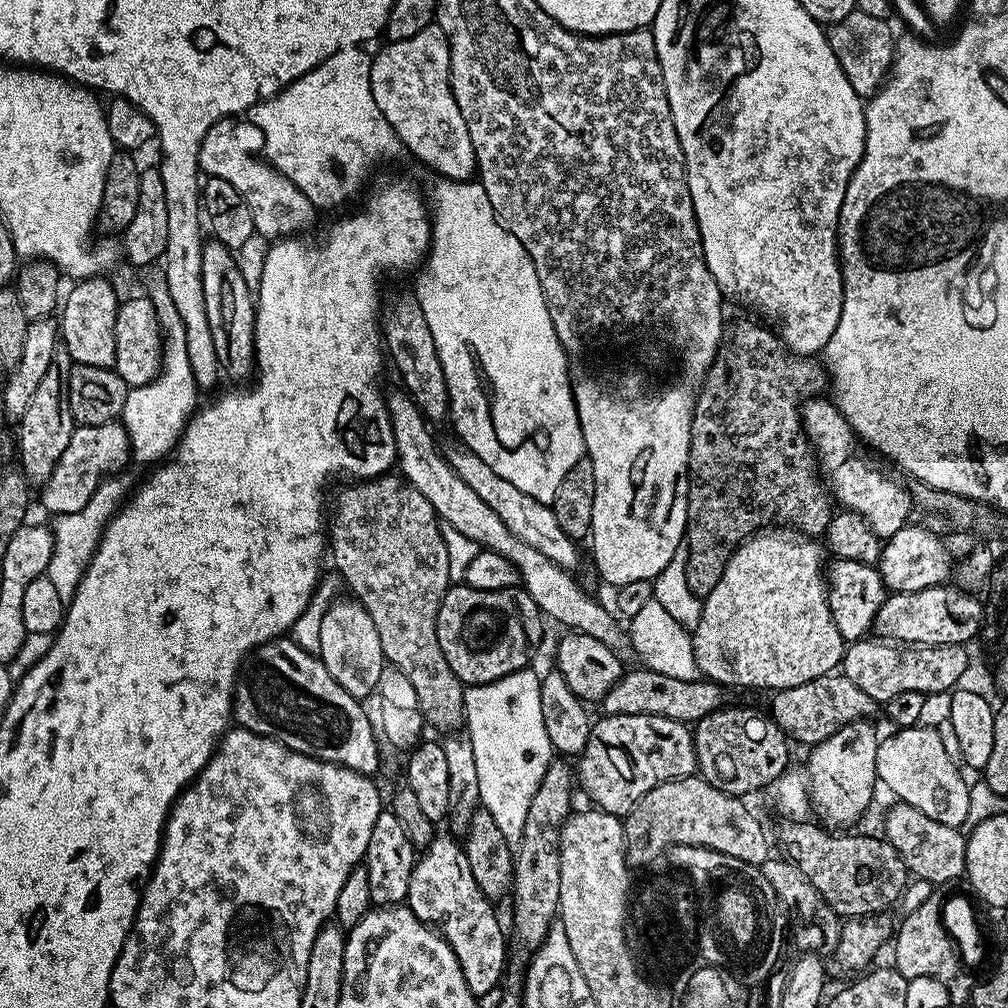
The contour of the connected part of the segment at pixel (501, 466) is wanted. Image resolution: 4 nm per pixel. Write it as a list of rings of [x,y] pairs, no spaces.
[[[437,179],[430,196],[430,223],[432,225],[432,238],[428,255],[422,261],[419,269],[420,277],[416,280],[414,295],[416,301],[422,306],[422,314],[426,314],[426,326],[430,326],[430,334],[434,334],[434,346],[438,350],[438,358],[442,362],[442,374],[446,374],[448,387],[448,411],[450,424],[456,427],[456,432],[464,447],[468,448],[494,474],[502,474],[506,482],[514,482],[522,494],[530,494],[538,502],[551,505],[558,486],[562,486],[562,478],[580,460],[585,459],[584,439],[582,426],[578,422],[578,410],[574,395],[573,377],[568,377],[569,353],[564,351],[560,344],[558,334],[554,330],[554,322],[550,322],[550,310],[546,306],[546,298],[542,294],[542,286],[538,282],[538,270],[534,270],[534,262],[530,254],[526,254],[526,246],[506,230],[498,222],[494,214],[494,206],[490,206],[490,198],[486,198],[486,190],[478,182],[461,182],[458,180]]]

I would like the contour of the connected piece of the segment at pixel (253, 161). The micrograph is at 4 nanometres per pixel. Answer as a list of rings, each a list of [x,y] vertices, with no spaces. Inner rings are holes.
[[[231,119],[219,120],[206,134],[200,151],[200,171],[208,176],[226,178],[250,206],[250,218],[254,218],[257,237],[265,236],[265,241],[275,242],[281,238],[292,238],[303,228],[312,224],[314,205],[306,194],[290,178],[273,168],[267,159],[255,156],[250,149],[244,148],[242,141],[236,137],[236,128]]]

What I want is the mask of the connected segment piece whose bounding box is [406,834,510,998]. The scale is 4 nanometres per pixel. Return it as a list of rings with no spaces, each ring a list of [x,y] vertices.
[[[436,834],[428,848],[419,853],[414,870],[410,874],[410,890],[406,906],[424,924],[435,926],[445,942],[454,950],[454,958],[458,958],[458,966],[462,966],[462,978],[466,978],[466,986],[473,996],[483,998],[487,992],[495,993],[501,987],[506,975],[506,965],[510,959],[508,944],[504,941],[506,928],[500,925],[496,917],[493,901],[486,899],[478,884],[474,882],[473,871],[470,870],[464,845],[455,835]]]

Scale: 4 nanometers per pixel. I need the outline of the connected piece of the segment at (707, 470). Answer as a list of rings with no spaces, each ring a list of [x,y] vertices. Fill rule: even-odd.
[[[744,320],[733,332],[731,329],[727,333],[726,339],[721,343],[720,351],[716,353],[715,362],[708,368],[707,376],[703,377],[701,384],[704,385],[700,388],[700,396],[698,392],[695,397],[692,409],[692,433],[690,434],[690,454],[688,455],[686,582],[690,582],[690,590],[694,590],[694,594],[701,598],[708,596],[710,590],[714,590],[714,586],[718,586],[730,558],[748,537],[755,536],[757,532],[767,529],[773,522],[779,522],[784,526],[795,526],[806,536],[820,538],[828,528],[834,511],[834,500],[830,495],[829,485],[821,473],[820,465],[816,459],[816,450],[808,441],[808,435],[804,433],[804,423],[800,421],[802,401],[807,397],[823,393],[829,387],[830,377],[825,365],[819,359],[810,356],[797,356],[795,352],[790,351],[784,345],[784,341],[776,335],[771,327],[765,326],[763,323],[760,324],[751,324],[750,321]]]

